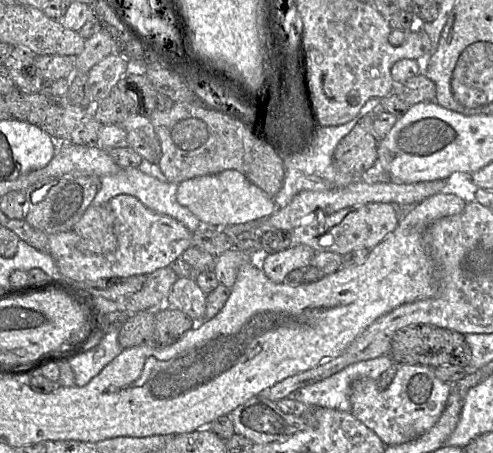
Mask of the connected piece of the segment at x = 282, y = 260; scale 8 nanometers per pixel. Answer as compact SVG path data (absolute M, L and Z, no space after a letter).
M307 245L290 246L281 251L264 254L259 258L259 265L271 281L281 283L291 271L308 267L315 253Z

